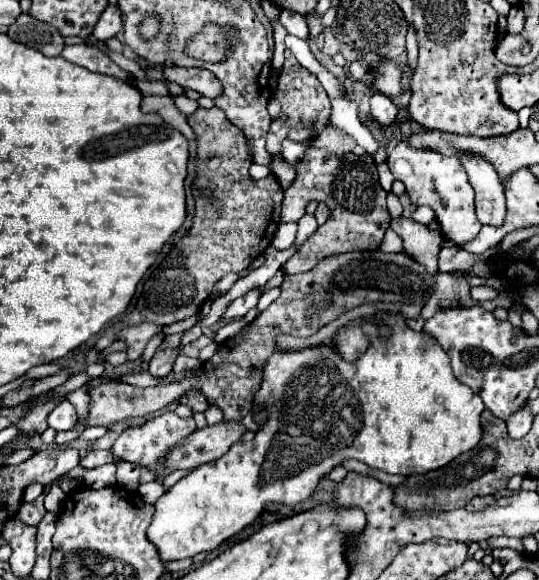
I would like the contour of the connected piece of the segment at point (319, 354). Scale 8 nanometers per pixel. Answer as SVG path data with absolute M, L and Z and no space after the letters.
M385 313L383 319L391 327L389 341L379 337L375 325L367 323L363 331L371 339L371 347L357 359L357 363L343 361L335 355L335 349L327 345L275 353L267 361L263 385L255 395L253 411L267 409L269 421L257 431L255 439L251 443L235 443L227 455L195 469L155 503L147 539L155 545L165 563L217 549L225 539L253 525L269 503L297 505L307 501L319 479L343 459L359 459L371 469L381 469L385 473L417 475L445 467L481 441L483 427L479 417L485 409L483 401L467 385L455 379L449 357L437 347L437 341L409 329L399 315Z

